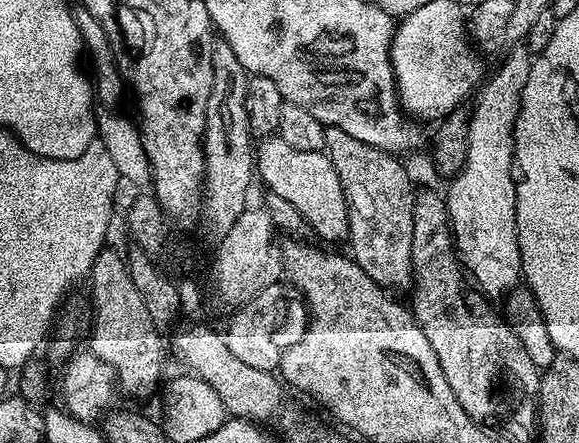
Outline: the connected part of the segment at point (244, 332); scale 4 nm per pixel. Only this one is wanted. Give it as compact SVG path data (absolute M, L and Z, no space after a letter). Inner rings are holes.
M278 282L267 286L263 294L255 294L251 302L244 304L242 308L236 309L229 320L229 325L223 328L223 335L227 342L227 350L239 358L239 362L252 366L254 370L276 373L281 367L281 356L287 347L285 332L281 329L281 319L285 312L291 315L302 315L303 304L300 299L293 300L295 292L288 283ZM293 300L293 301L292 301Z

